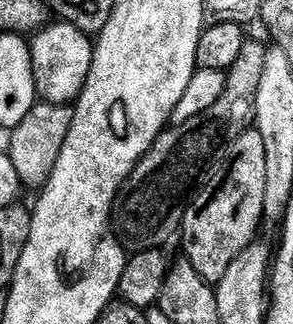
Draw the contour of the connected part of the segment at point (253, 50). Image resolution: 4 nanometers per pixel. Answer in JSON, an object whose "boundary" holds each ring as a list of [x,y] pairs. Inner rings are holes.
{"boundary":[[[245,40],[238,59],[227,70],[218,103],[186,123],[165,128],[148,154],[134,167],[112,205],[114,232],[129,250],[160,249],[175,233],[177,236],[181,232],[189,203],[217,178],[222,167],[222,151],[238,135],[253,128],[267,53],[262,42]]]}

